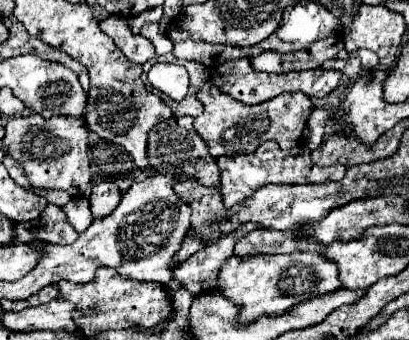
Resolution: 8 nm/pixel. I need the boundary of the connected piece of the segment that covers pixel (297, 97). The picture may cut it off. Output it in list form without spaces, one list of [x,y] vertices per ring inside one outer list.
[[[205,82],[201,86],[197,98],[205,106],[205,112],[199,118],[195,118],[195,130],[207,142],[213,158],[251,154],[265,140],[275,140],[281,146],[281,150],[289,150],[299,144],[301,132],[307,124],[311,110],[313,110],[311,98],[301,92],[281,94],[265,104],[245,106],[245,104],[237,102],[235,98],[221,94],[221,90],[213,82]]]

